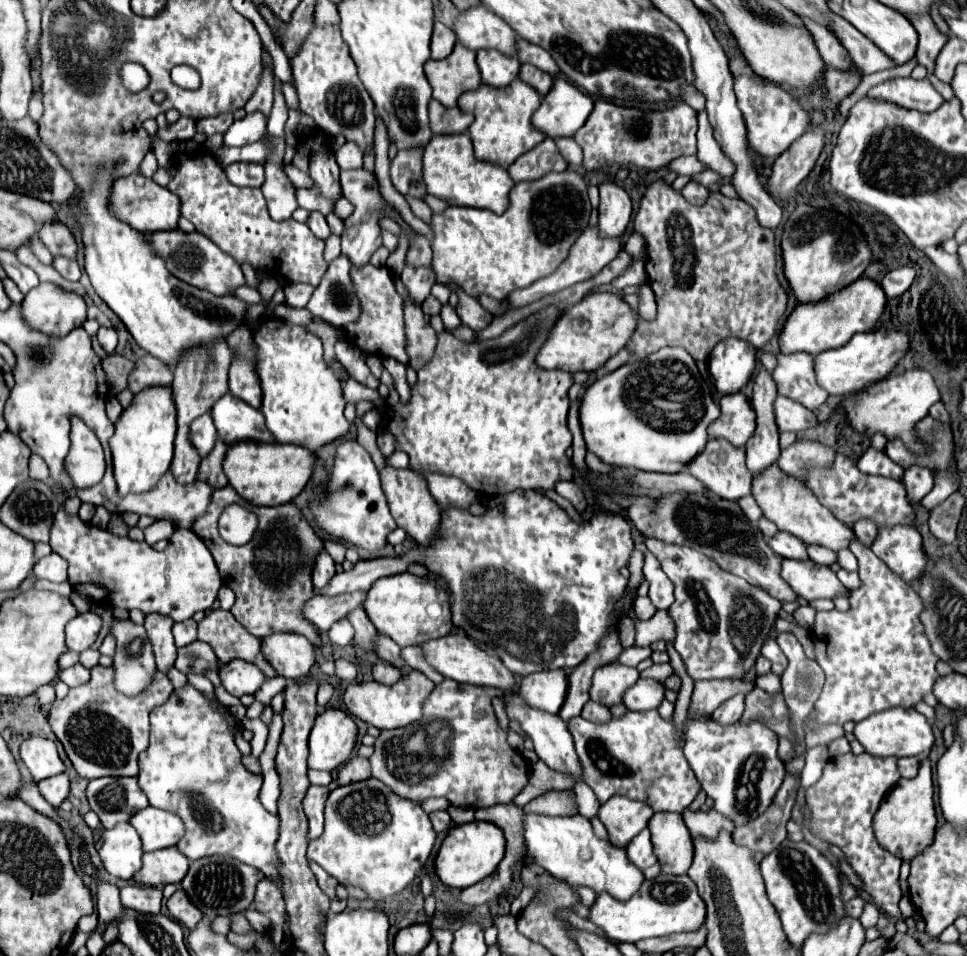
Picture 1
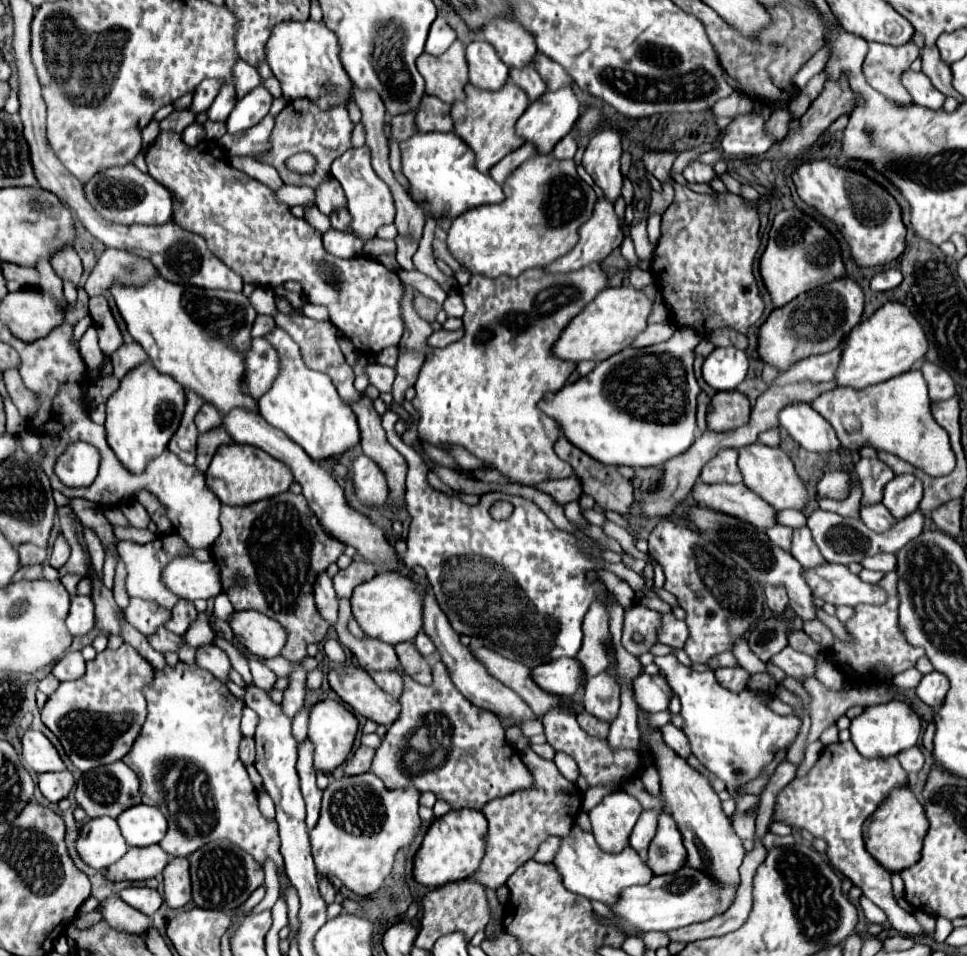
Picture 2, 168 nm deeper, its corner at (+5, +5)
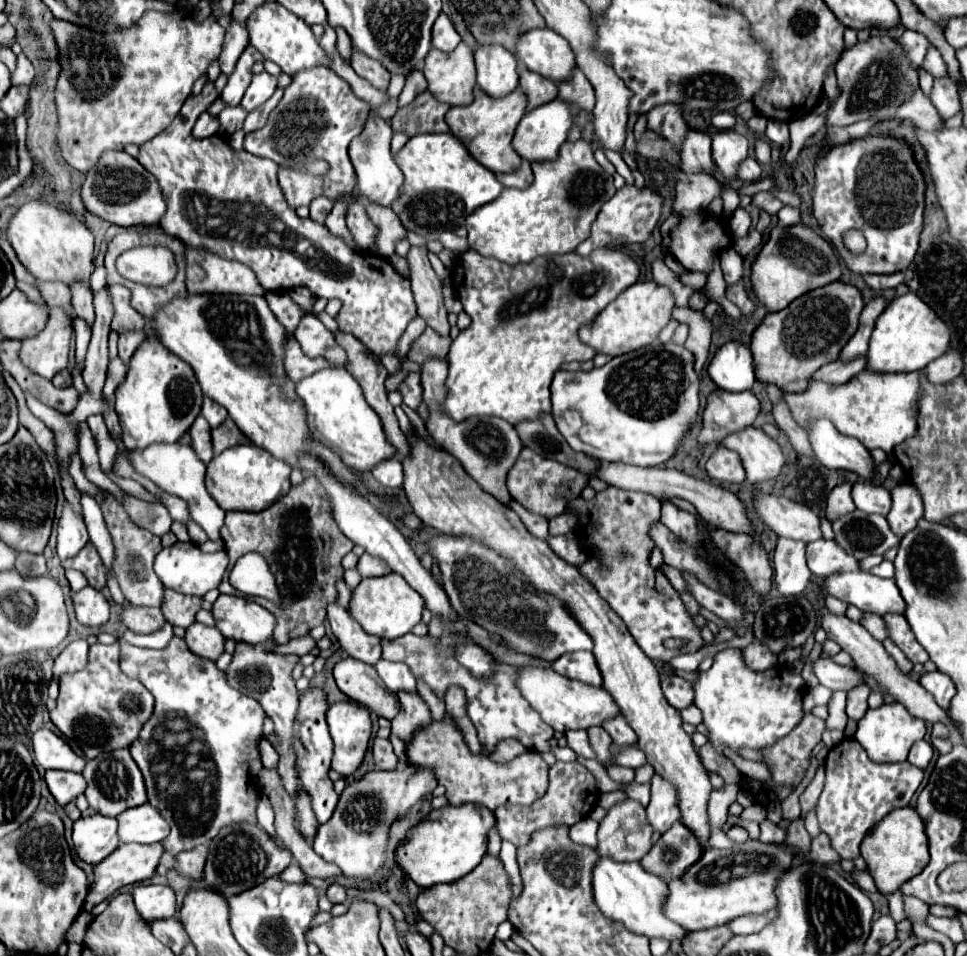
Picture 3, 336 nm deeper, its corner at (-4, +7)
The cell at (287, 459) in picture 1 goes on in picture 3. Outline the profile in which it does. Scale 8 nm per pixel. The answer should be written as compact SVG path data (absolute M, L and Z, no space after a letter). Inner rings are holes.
M254 443L238 445L236 449L226 449L208 463L206 489L226 511L262 511L290 491L290 471L292 467L286 461L272 457L262 447Z

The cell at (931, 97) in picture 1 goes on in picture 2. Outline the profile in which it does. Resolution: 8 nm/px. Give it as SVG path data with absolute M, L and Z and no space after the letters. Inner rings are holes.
M909 69L907 73L903 73L903 85L913 95L913 101L917 105L923 105L929 109L941 109L945 103L945 95L931 85L925 73L915 73Z

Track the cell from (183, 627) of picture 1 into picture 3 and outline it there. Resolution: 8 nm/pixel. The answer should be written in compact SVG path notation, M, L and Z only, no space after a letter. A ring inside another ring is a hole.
M166 589L162 613L170 625L178 625L178 627L188 629L196 621L196 613L200 609L202 609L200 597L188 597L188 595L180 595L172 589Z

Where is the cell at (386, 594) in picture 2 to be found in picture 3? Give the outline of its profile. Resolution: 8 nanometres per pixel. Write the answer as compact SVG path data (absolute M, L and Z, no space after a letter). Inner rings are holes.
M396 573L362 579L360 585L352 591L350 599L350 615L362 625L364 631L382 639L396 639L410 633L412 627L422 621L422 611L422 597Z

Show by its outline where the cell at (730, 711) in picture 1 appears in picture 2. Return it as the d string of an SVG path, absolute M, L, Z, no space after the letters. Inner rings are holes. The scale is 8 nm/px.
M735 665L735 667L719 667L719 669L715 669L715 675L717 675L719 683L723 683L723 687L733 689L733 691L741 691L751 679L751 673L745 671L743 667L739 667L739 665Z

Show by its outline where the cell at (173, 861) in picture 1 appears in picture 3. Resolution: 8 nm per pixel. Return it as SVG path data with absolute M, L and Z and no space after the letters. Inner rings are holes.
M140 843L120 845L112 855L108 855L104 861L100 861L94 867L96 879L94 879L92 887L90 887L90 893L88 893L86 903L84 903L84 909L92 911L98 903L102 903L104 899L112 897L112 893L118 891L124 885L132 885L132 883L138 883L138 881L152 879L162 855L164 855L164 845L160 845L160 843L152 843L152 845L140 845Z

